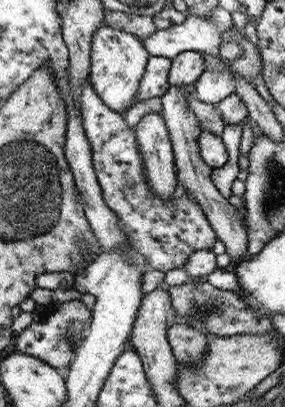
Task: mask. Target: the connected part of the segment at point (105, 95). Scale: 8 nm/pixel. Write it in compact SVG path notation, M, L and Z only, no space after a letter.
M106 22L98 26L98 30L94 30L89 84L109 110L125 115L135 105L149 56L141 38L130 32L116 30L114 26L108 26Z

